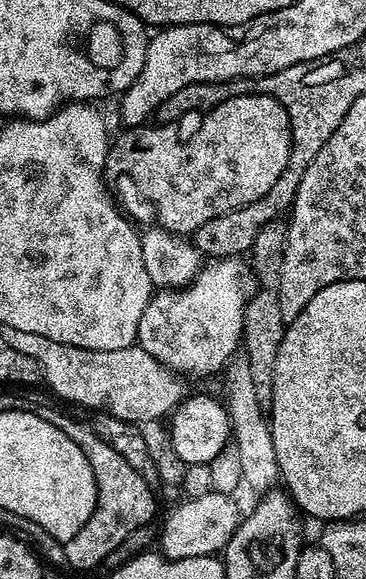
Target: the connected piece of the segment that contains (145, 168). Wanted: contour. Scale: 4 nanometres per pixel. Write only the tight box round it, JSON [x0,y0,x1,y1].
[105,94,292,234]

